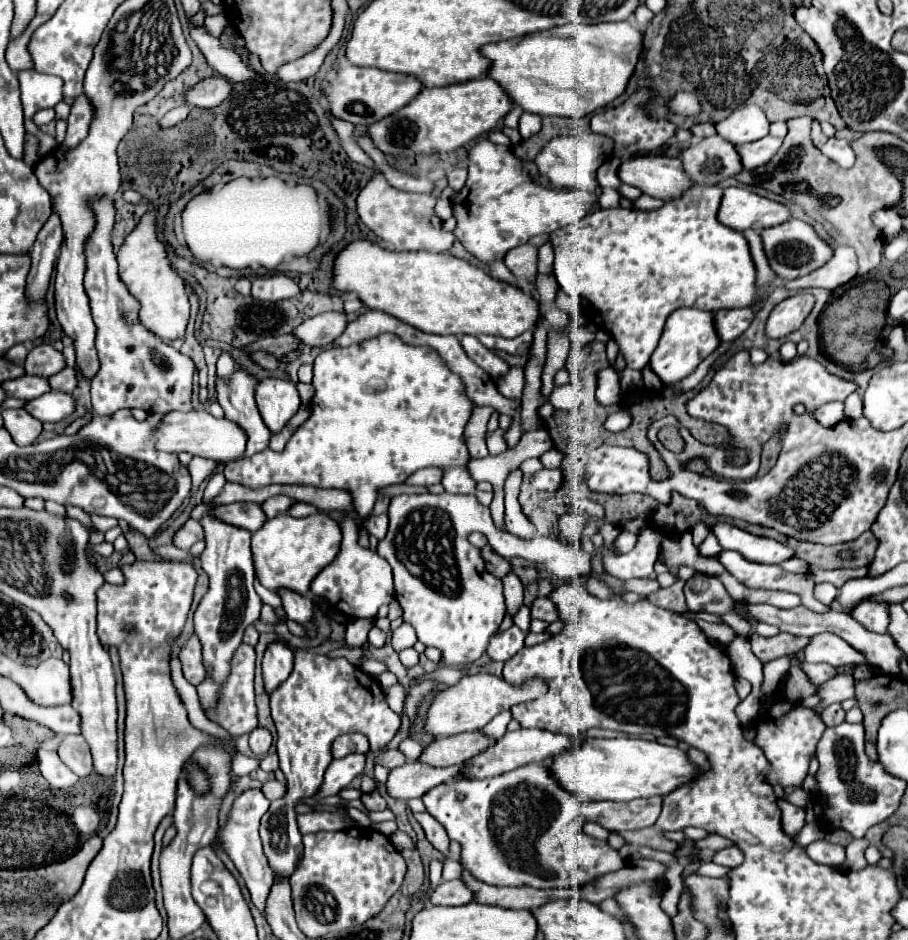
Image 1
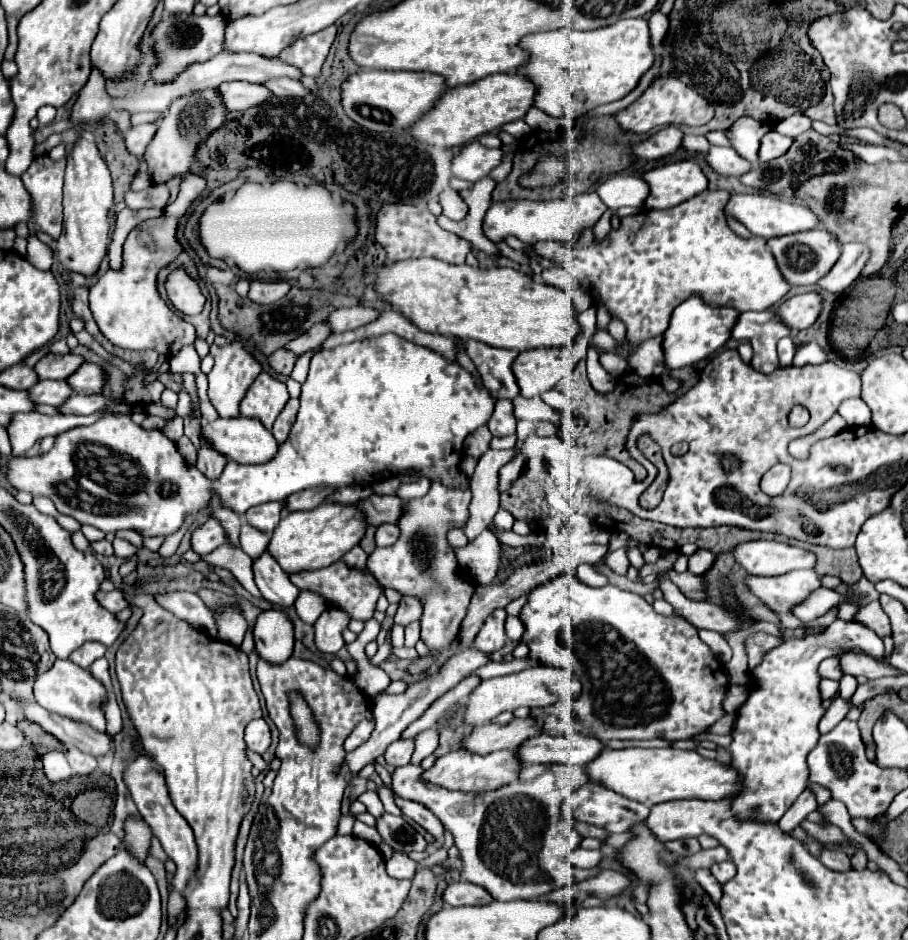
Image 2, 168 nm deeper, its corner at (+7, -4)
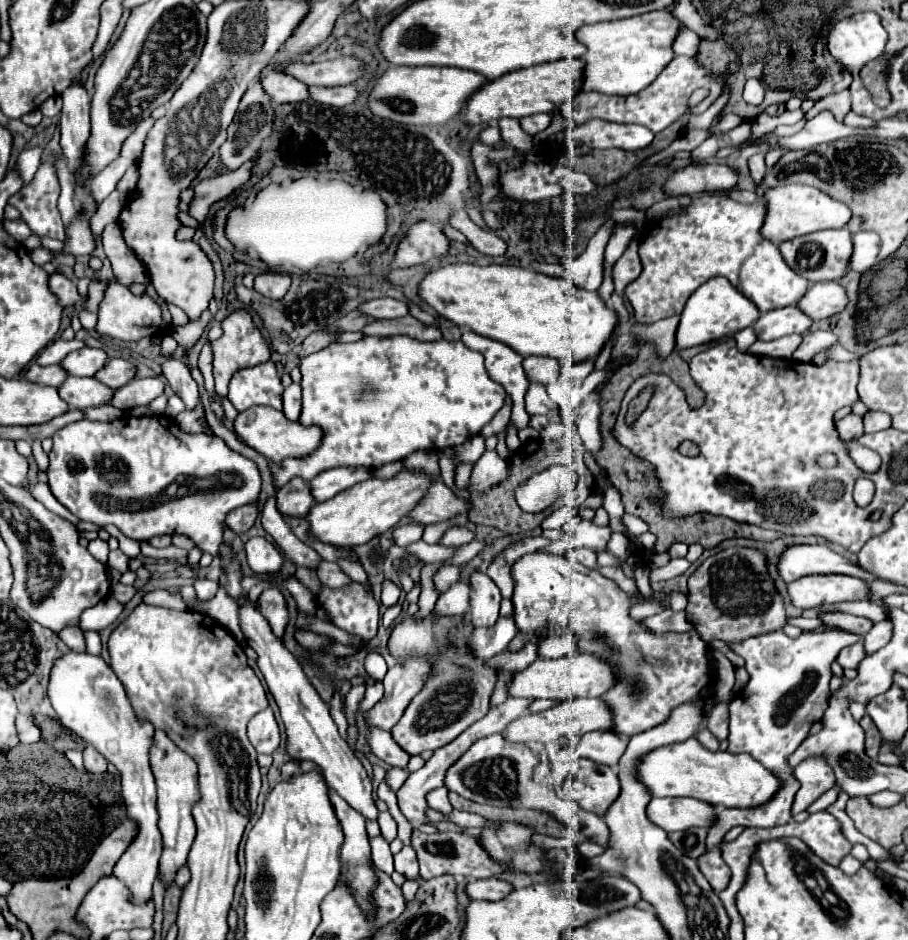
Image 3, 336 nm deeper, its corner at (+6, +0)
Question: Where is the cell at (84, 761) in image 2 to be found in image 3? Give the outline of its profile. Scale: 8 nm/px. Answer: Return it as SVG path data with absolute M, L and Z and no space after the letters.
M87 746L85 750L83 750L83 760L85 760L85 768L89 770L89 772L97 772L97 774L103 774L103 772L107 772L107 760L93 748L93 746Z

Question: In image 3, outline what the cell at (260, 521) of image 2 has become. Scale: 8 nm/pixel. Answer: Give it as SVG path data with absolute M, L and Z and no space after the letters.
M289 480L283 490L277 492L277 510L289 516L307 516L307 510L311 510L311 504L315 504L315 498L311 496L309 484L305 480Z

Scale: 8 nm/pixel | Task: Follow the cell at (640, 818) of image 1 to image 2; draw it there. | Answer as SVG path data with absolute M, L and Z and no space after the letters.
M586 782L584 786L580 786L576 792L572 792L564 804L562 804L562 812L574 816L578 822L586 822L586 824L594 824L600 826L608 832L628 832L632 826L646 822L650 808L646 804L638 804L634 800L628 800L600 784L594 782Z

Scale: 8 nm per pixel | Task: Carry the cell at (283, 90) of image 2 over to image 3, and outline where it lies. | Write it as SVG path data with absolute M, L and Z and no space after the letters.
M311 86L311 98L329 106L347 106L359 98L359 92L355 86L337 86L337 88Z

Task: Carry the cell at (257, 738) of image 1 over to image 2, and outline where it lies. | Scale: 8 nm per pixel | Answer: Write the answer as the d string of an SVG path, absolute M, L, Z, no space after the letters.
M258 718L258 720L252 720L248 726L246 726L246 746L258 754L264 754L270 746L270 728L268 724Z

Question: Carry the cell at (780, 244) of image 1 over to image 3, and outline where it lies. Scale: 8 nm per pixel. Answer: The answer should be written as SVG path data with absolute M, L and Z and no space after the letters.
M847 228L813 232L779 244L779 252L783 254L783 260L789 264L789 268L793 268L799 276L807 278L809 282L839 280L847 274L847 264L851 260L851 232Z

